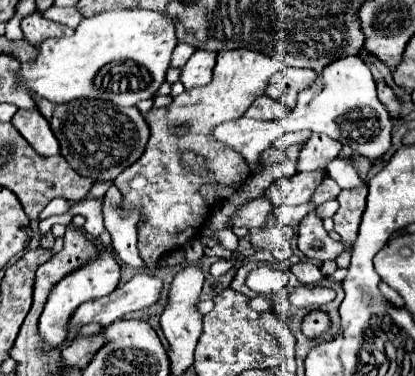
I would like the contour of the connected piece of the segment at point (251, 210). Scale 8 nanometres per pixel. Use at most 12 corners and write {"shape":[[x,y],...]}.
{"shape":[[266,197],[240,207],[230,227],[262,227],[274,207]]}

